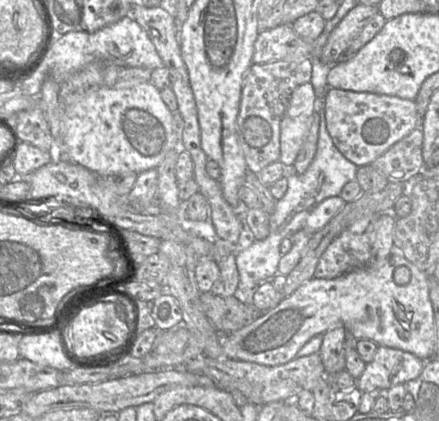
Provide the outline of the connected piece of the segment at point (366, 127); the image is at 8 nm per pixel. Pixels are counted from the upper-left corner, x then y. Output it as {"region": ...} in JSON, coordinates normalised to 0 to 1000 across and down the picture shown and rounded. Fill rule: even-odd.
{"region":[[[747,209],[738,249],[743,304],[761,344],[813,397],[845,390],[959,295],[943,238],[891,226]]]}

